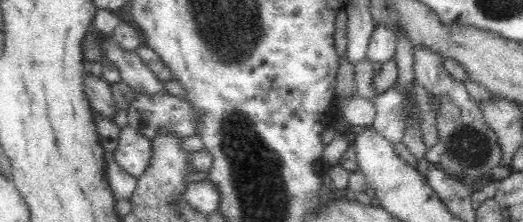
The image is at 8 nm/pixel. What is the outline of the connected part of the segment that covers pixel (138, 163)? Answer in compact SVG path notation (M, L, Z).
M129 125L120 128L114 157L125 172L139 178L147 170L152 152L151 139L141 131Z

